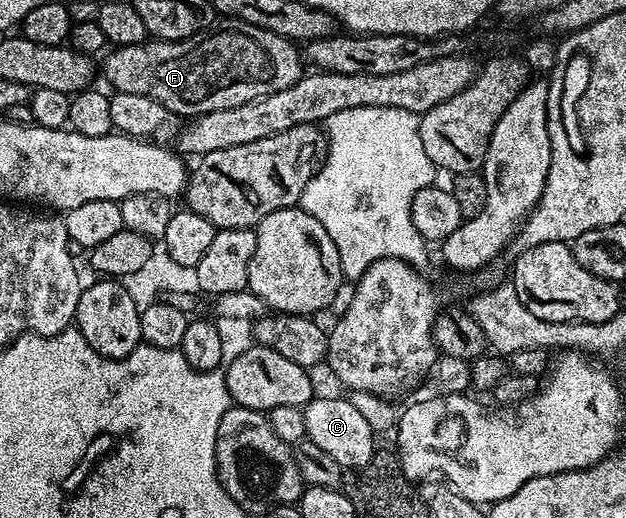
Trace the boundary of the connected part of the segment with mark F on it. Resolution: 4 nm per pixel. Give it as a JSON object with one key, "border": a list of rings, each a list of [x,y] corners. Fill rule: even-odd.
{"border":[[[227,18],[213,23],[210,28],[203,28],[201,32],[185,40],[149,38],[142,44],[113,47],[111,51],[103,57],[104,80],[109,84],[109,89],[154,98],[154,102],[166,106],[168,112],[180,118],[195,118],[214,110],[230,110],[230,106],[242,106],[242,102],[254,102],[278,90],[286,90],[286,86],[294,86],[294,82],[298,82],[306,72],[305,57],[293,41],[270,30]]]}

